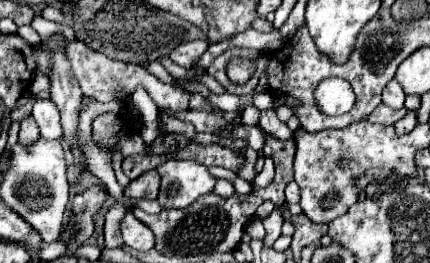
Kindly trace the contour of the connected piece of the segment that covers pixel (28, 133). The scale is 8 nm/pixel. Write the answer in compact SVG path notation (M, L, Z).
M30 114L28 118L24 118L24 120L20 122L20 138L18 138L18 142L20 142L20 144L32 144L32 142L36 142L38 138L40 138L38 124L36 124L36 120L34 120L32 114Z

